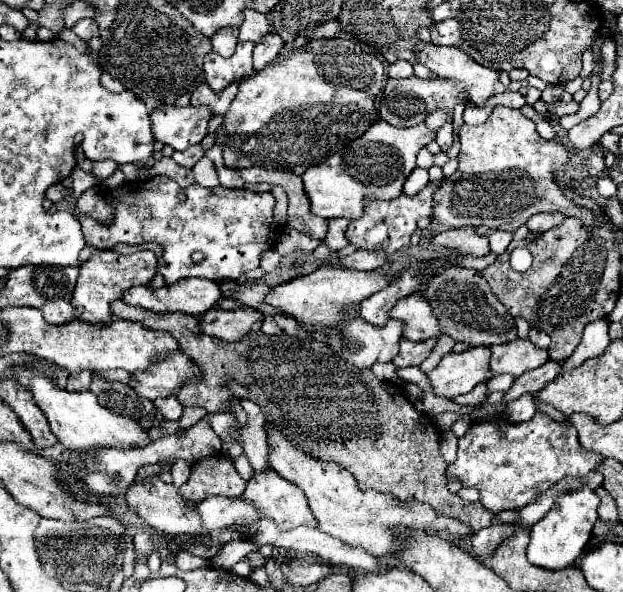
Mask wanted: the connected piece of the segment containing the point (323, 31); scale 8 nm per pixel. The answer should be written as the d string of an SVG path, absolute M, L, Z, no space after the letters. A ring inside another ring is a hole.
M331 21L331 23L325 23L325 25L317 27L317 31L313 33L313 39L317 39L317 37L335 37L339 31L341 31L341 25L337 21Z

